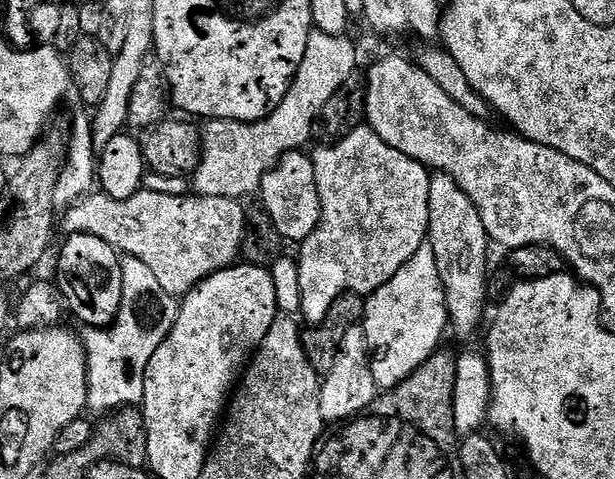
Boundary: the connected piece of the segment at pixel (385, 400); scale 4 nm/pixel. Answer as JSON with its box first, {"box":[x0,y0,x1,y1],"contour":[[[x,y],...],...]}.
{"box":[368,351,457,451],"contour":[[[437,351],[426,363],[413,371],[403,383],[389,392],[381,392],[368,405],[372,413],[386,413],[389,409],[396,412],[396,416],[407,418],[415,422],[416,426],[431,434],[441,449],[453,451],[457,444],[457,430],[453,424],[452,396],[455,389],[455,373],[457,362],[452,362],[452,357],[443,351]]]}

